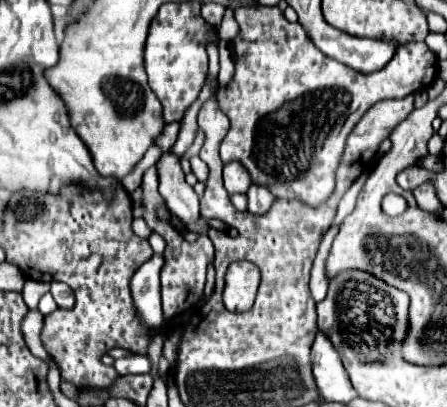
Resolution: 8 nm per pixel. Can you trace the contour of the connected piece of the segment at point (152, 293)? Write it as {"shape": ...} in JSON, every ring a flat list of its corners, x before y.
{"shape":[[153,255,135,271,129,283,135,313,151,329,155,327,155,323,165,323,163,313,161,313,161,295,159,295,161,265,163,265,163,257]]}

